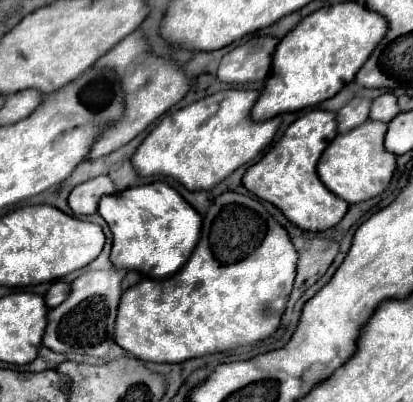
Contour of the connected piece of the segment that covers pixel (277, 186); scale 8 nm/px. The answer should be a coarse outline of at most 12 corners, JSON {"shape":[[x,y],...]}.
{"shape":[[312,110],[242,178],[302,230],[348,204],[316,174],[336,114]]}

